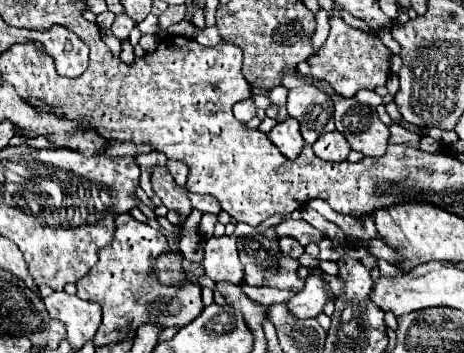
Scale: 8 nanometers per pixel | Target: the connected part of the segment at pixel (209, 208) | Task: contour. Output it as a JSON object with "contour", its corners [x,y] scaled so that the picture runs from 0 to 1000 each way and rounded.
{"contour":[[[407,550],[407,567],[416,578],[416,589],[433,595],[433,601],[455,601],[455,606],[472,606],[476,584],[468,572],[468,561],[459,555],[425,555],[425,550]]]}

